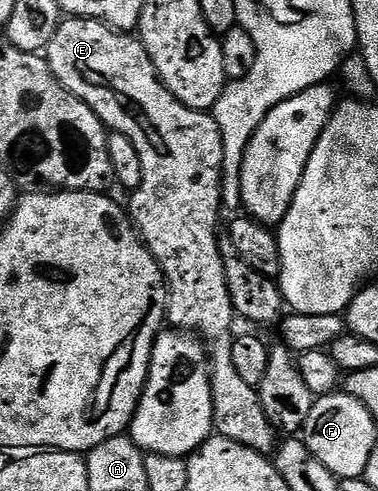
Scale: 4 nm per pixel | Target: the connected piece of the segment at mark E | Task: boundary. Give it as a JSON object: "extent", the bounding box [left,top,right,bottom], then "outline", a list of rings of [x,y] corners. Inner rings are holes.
{"extent":[45,18,277,452],"outline":[[[64,18],[47,42],[45,58],[53,77],[57,77],[62,87],[69,89],[73,97],[85,101],[85,105],[97,113],[104,127],[125,133],[141,156],[141,183],[136,191],[130,192],[129,218],[163,274],[167,288],[166,322],[184,333],[194,333],[205,344],[211,373],[214,430],[229,441],[237,441],[254,451],[270,452],[277,443],[277,428],[259,404],[257,388],[249,385],[249,381],[241,381],[233,366],[231,322],[236,322],[237,316],[219,252],[219,211],[223,207],[223,186],[219,182],[223,176],[223,150],[221,129],[217,129],[214,114],[194,111],[177,101],[160,81],[142,41],[134,34],[116,31],[100,19]]]}

